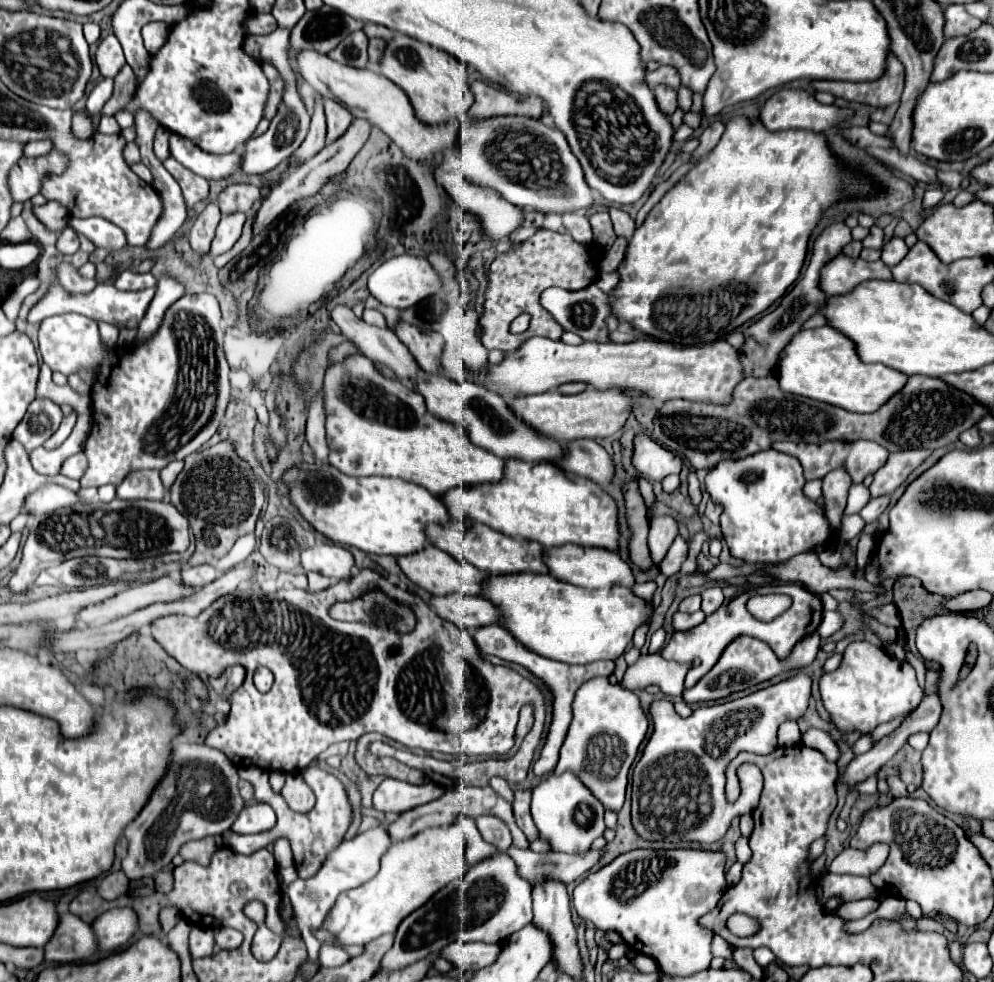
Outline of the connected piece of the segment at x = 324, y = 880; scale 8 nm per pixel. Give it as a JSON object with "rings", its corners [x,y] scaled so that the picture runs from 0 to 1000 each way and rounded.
{"rings":[[[378,841],[378,843],[372,843],[364,849],[360,849],[358,853],[354,855],[346,855],[326,878],[326,882],[322,884],[322,888],[310,896],[296,896],[296,900],[288,902],[288,910],[296,923],[296,935],[300,939],[300,945],[304,949],[304,957],[310,965],[310,974],[320,980],[318,971],[322,967],[322,959],[314,953],[314,947],[320,945],[326,935],[330,933],[330,929],[334,927],[338,914],[346,908],[346,906],[352,906],[352,904],[358,904],[366,898],[370,898],[382,884],[382,874],[384,870],[394,862],[392,857],[392,849],[388,849],[388,843],[386,841]]]}

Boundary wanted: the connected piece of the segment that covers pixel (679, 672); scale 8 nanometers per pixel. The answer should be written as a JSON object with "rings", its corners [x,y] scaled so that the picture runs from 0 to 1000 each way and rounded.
{"rings":[[[648,666],[640,676],[632,678],[626,699],[632,703],[660,697],[670,709],[686,709],[690,676],[668,672],[664,666]]]}

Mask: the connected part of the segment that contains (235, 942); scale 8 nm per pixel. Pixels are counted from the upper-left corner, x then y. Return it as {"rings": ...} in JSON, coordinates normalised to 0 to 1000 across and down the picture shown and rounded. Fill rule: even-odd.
{"rings":[[[219,945],[215,949],[215,957],[217,957],[217,967],[223,967],[223,965],[233,967],[243,961],[243,951],[233,945]]]}

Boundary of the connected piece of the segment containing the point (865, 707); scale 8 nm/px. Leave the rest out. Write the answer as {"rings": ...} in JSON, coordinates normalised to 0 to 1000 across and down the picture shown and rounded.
{"rings":[[[857,654],[849,664],[845,680],[827,686],[825,707],[841,741],[845,745],[863,743],[865,747],[875,747],[883,737],[918,725],[930,711],[920,680],[913,674],[899,672],[889,662],[885,670],[885,660],[873,654]]]}

